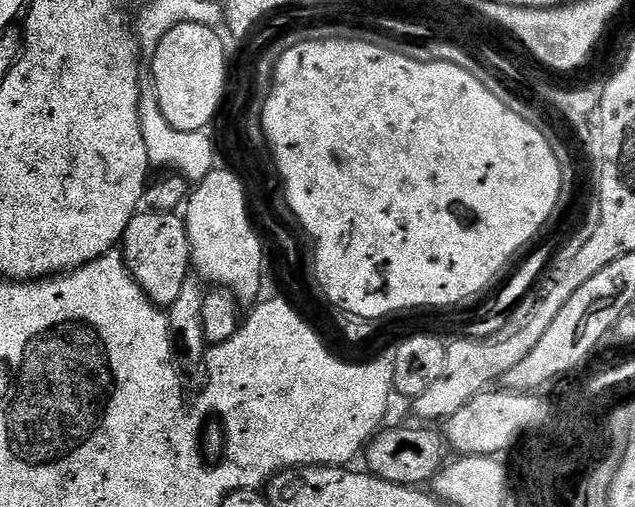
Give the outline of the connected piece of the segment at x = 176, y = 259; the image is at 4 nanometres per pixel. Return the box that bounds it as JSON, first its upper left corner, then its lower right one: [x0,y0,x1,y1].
[122,209,192,309]

